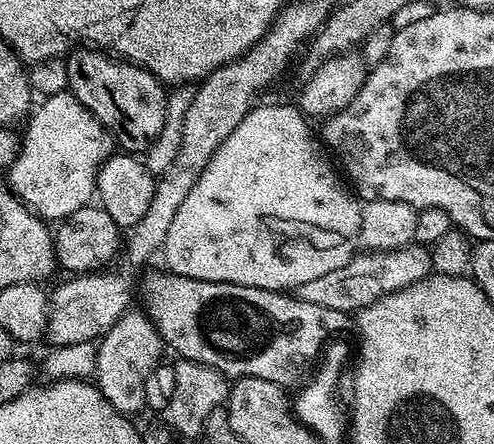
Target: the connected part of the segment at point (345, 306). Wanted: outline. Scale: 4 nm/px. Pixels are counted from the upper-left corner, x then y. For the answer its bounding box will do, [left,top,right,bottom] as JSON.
[295,243,433,315]

